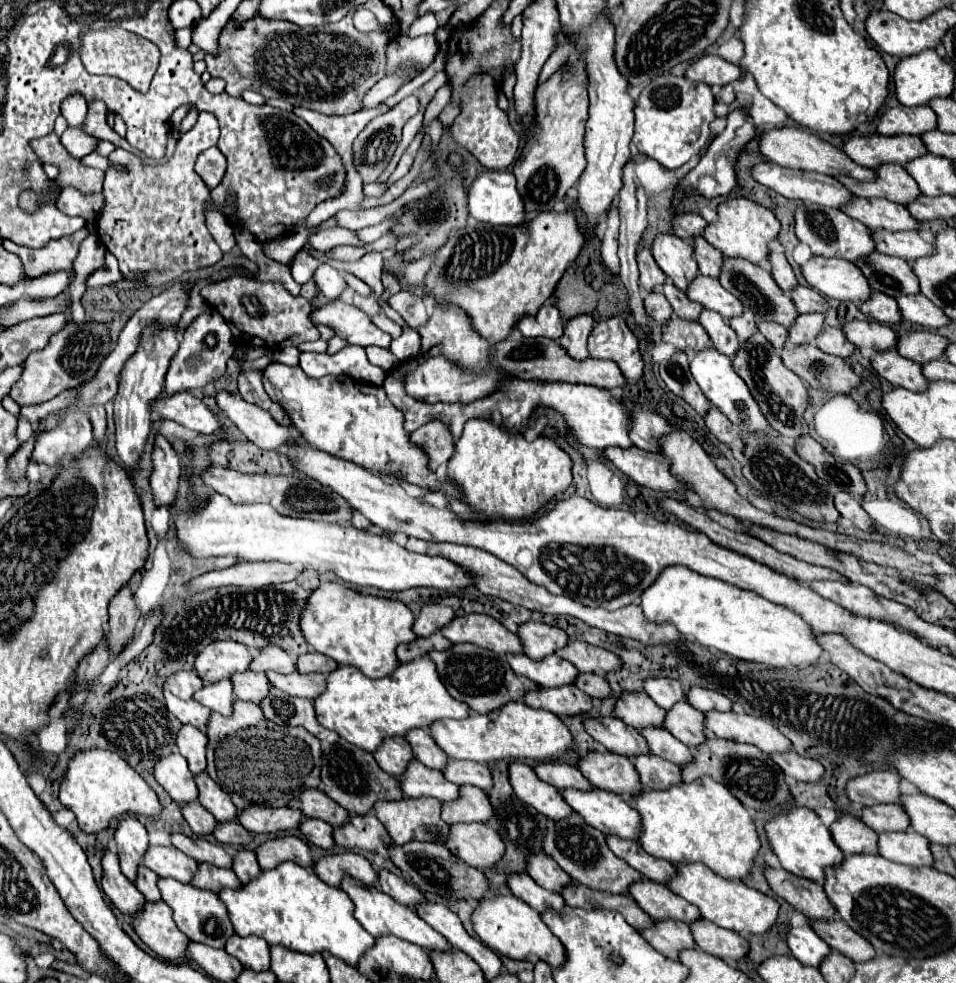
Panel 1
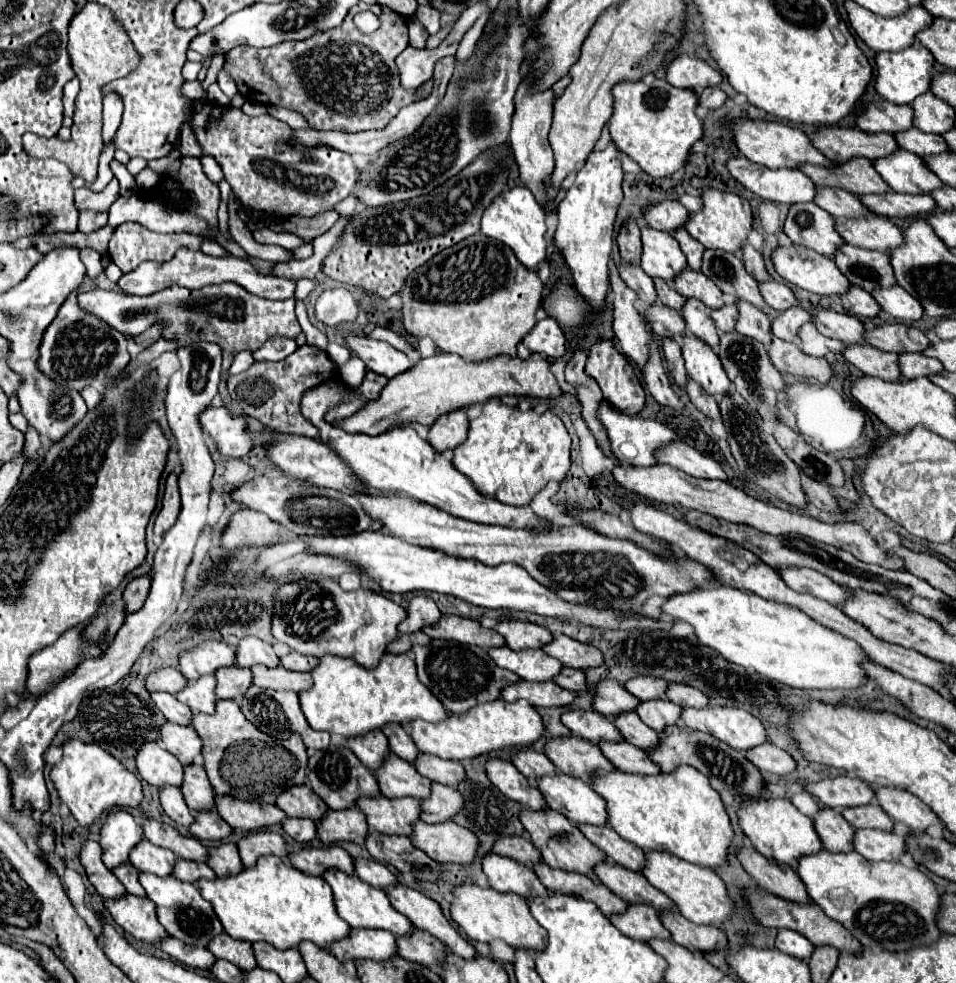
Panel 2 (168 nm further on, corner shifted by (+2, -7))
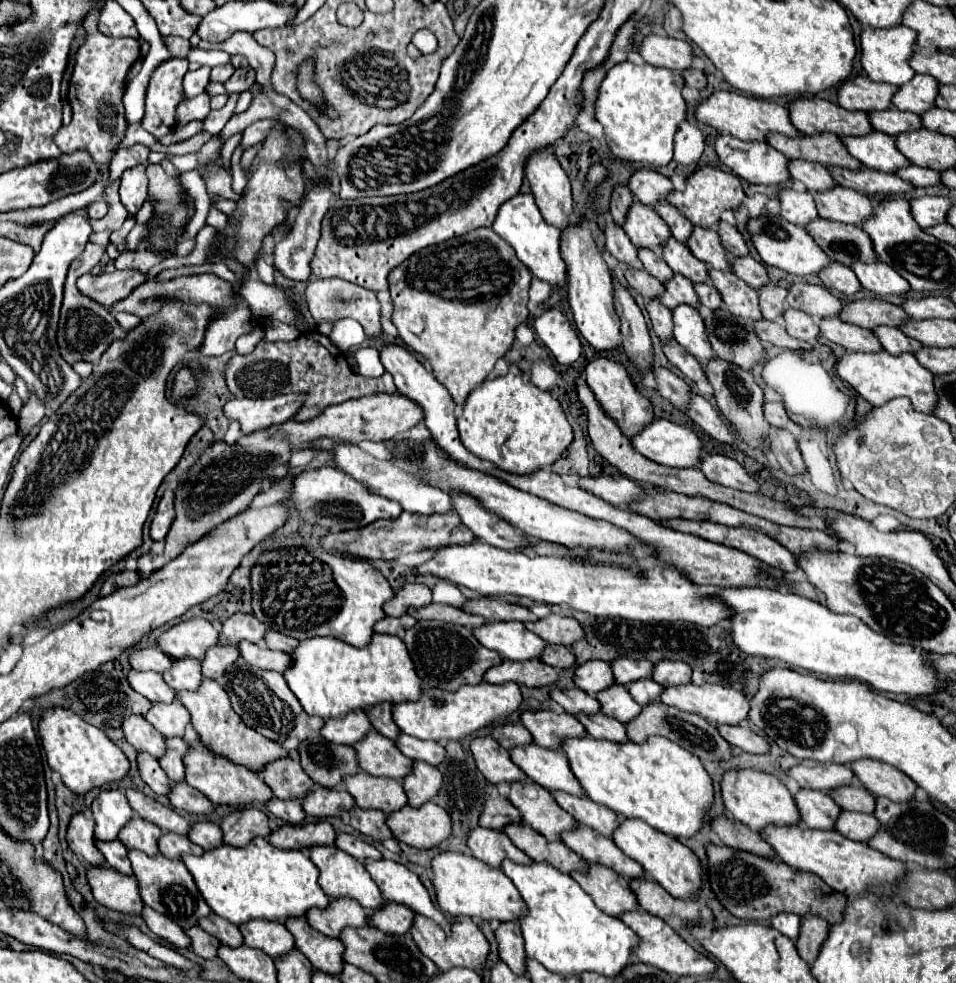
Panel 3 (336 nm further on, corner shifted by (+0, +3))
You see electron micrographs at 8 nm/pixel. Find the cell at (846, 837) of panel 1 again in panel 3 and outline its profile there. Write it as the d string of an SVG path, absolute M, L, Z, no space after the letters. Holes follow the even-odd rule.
M800 790L796 796L796 804L802 816L802 822L814 830L834 830L836 820L840 816L840 806L826 792L818 790Z

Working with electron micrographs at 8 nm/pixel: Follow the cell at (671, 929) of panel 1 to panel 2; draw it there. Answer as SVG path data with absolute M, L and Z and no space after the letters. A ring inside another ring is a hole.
M630 902L622 916L610 916L610 922L628 938L648 942L652 938L668 940L670 932L662 926L658 912L652 906Z

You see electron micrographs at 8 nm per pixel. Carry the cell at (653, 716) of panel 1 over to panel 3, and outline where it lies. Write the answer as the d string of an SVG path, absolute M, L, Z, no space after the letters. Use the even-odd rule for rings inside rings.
M592 660L592 662L586 662L584 666L578 666L576 674L574 674L574 682L580 690L584 690L592 696L596 696L598 692L602 692L610 686L616 686L612 666L602 660Z

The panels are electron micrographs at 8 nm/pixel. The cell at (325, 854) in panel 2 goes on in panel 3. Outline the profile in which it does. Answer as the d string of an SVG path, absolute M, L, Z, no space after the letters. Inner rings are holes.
M320 820L312 824L300 826L282 826L270 834L272 846L284 850L308 850L312 846L334 846L336 844L336 830L330 822Z

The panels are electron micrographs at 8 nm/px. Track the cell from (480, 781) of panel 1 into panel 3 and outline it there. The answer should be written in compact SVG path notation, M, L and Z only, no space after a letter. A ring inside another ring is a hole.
M402 734L396 740L396 746L400 748L402 754L406 754L412 760L422 760L428 762L432 766L438 766L440 762L444 762L446 758L446 750L444 746L440 746L438 742L430 742L430 740L420 740L408 734Z

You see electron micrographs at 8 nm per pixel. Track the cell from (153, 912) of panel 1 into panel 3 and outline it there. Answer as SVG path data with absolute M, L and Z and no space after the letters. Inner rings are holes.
M86 866L88 882L92 886L94 898L110 908L124 914L142 914L144 902L140 896L140 886L134 876L124 876L106 866Z

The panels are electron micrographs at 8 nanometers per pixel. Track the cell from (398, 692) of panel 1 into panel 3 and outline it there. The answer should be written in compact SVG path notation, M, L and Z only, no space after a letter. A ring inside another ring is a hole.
M374 634L370 646L366 646L366 648L354 648L354 646L334 640L334 638L320 638L320 636L308 638L308 640L300 642L292 660L294 660L292 666L288 668L288 672L284 672L290 690L296 694L302 708L310 716L320 716L324 720L344 718L352 710L364 710L368 706L376 706L382 702L390 702L390 704L416 702L422 696L422 682L416 674L414 662L408 654L406 644L398 636Z

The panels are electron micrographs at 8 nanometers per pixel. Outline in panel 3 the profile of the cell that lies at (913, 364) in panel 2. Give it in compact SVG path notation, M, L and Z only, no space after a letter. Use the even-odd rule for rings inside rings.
M878 326L874 330L874 334L880 338L880 344L884 346L886 352L894 354L894 356L900 356L904 352L910 352L910 354L916 354L918 350L922 350L922 344L916 342L914 338L908 338L902 330L898 328L888 328L888 326Z

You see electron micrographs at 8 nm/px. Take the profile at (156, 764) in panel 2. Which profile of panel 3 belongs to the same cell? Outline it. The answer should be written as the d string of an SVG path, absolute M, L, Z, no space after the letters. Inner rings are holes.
M130 716L124 718L122 730L126 734L126 740L138 750L152 754L154 758L162 758L166 754L166 742L164 736L144 718L144 716Z

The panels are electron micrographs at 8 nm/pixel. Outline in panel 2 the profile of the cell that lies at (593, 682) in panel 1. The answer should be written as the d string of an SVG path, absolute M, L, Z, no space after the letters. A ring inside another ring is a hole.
M562 666L562 672L558 672L558 676L554 676L554 682L566 690L574 690L574 692L580 692L586 688L586 678L584 678L584 672L582 670L576 670L576 668L566 668Z

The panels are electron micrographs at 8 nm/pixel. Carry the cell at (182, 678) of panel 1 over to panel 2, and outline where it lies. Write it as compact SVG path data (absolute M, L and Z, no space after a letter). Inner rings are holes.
M158 668L146 676L146 688L148 692L162 690L162 692L178 692L186 686L186 678L176 668Z

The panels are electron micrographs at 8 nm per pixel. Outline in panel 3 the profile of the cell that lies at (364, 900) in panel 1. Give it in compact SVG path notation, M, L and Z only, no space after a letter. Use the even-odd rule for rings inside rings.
M314 846L314 848L308 848L308 854L310 854L310 860L320 870L318 884L326 896L330 896L330 898L352 898L360 906L364 906L366 910L380 910L382 906L386 906L384 896L380 894L376 882L370 878L368 870L364 868L364 864L360 860L352 858L350 854L346 854L344 850L340 850L336 846Z

